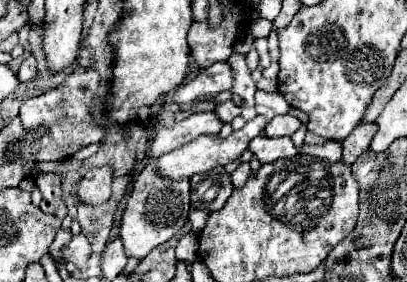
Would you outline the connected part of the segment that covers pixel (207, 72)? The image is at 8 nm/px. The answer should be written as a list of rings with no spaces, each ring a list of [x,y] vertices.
[[[214,62],[212,66],[198,72],[196,78],[180,84],[174,94],[172,102],[184,104],[190,100],[196,100],[204,94],[218,94],[232,88],[232,72],[226,62]]]

